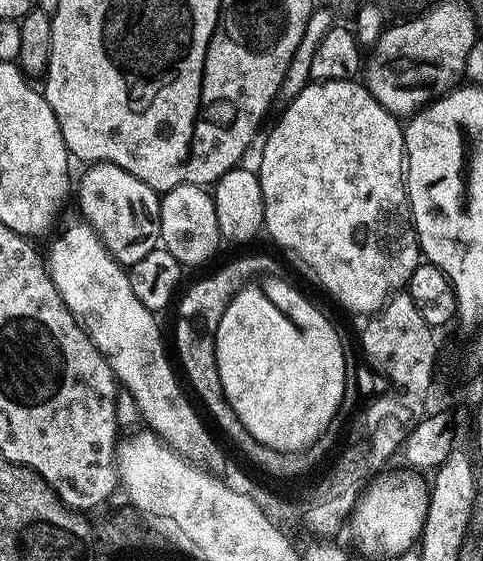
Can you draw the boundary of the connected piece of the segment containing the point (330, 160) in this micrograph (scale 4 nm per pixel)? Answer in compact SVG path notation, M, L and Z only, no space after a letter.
M318 81L310 83L297 97L287 102L284 114L276 121L276 126L268 133L264 141L264 150L260 153L258 176L264 200L264 229L284 249L297 253L310 268L316 272L320 285L341 305L352 313L371 315L381 309L384 302L393 293L403 290L408 284L410 275L422 263L420 241L416 237L416 227L412 223L412 208L408 205L406 188L406 158L404 155L404 130L401 122L374 99L367 84L354 81Z

